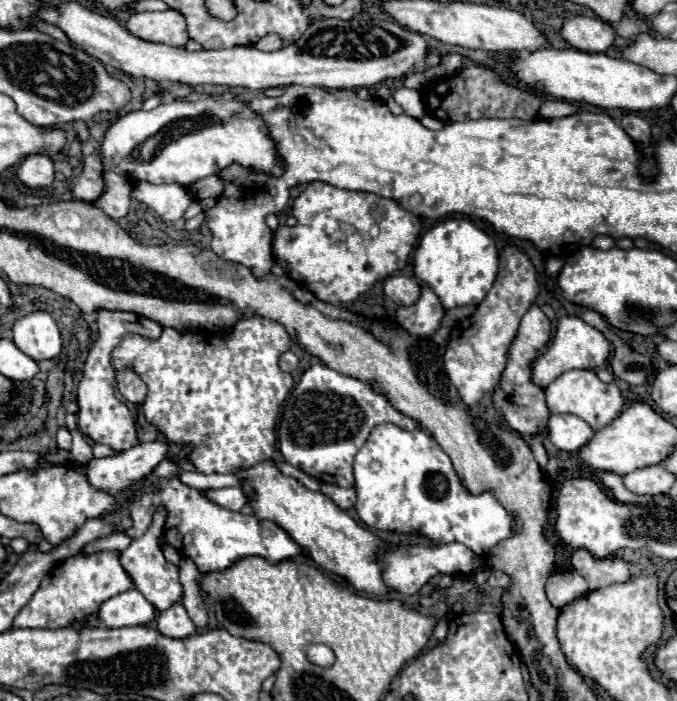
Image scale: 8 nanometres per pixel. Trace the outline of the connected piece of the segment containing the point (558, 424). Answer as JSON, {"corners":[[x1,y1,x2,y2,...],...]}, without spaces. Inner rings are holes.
{"corners":[[552,415,548,421,548,439,566,453,578,453,594,435,596,429,576,415]]}

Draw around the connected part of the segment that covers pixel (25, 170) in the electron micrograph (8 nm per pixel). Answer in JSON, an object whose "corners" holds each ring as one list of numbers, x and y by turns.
{"corners":[[30,155,18,167,18,179,32,187,48,187,54,181,54,165,48,155]]}

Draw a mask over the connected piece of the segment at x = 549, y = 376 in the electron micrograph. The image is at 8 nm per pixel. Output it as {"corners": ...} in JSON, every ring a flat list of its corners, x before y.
{"corners":[[566,315,560,317,558,327,556,327,556,335,554,339,548,343,548,349,536,357,536,361,532,363,532,373,530,379,536,387,546,389,548,383,552,383,556,377,560,377,564,371,570,369,598,369,602,365,606,365,610,355,610,341,594,327,590,327,588,323,584,323,578,317]]}

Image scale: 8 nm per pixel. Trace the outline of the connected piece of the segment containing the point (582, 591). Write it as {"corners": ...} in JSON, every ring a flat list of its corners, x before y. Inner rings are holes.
{"corners":[[556,571,548,577,548,601,552,607,562,609,564,605,580,599,588,593,588,583,576,575,576,571]]}

